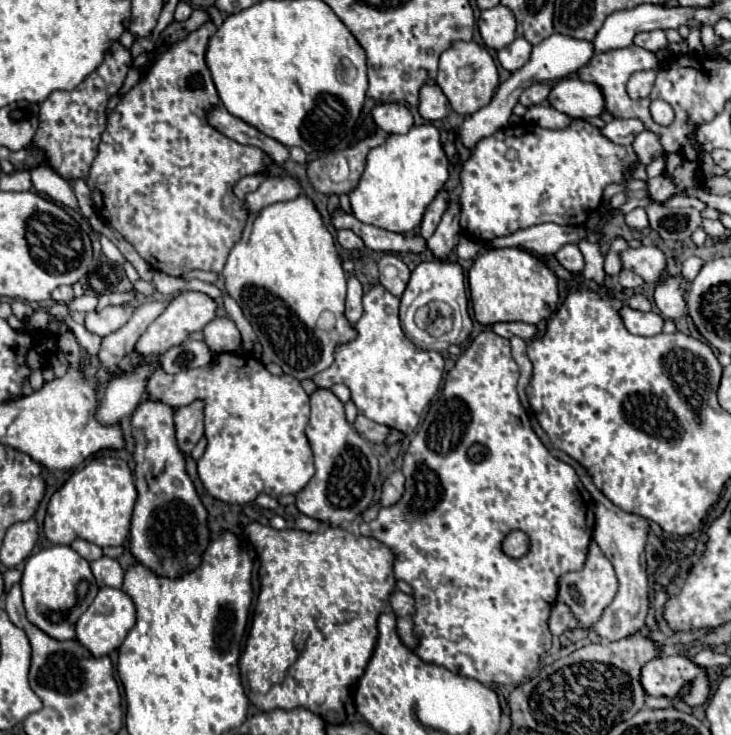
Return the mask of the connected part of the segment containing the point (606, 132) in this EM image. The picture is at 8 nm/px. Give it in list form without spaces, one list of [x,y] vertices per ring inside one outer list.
[[[618,118],[600,128],[602,136],[606,136],[608,140],[612,140],[614,144],[620,144],[620,146],[630,146],[634,136],[640,134],[642,130],[644,130],[644,126],[640,120],[618,120]]]

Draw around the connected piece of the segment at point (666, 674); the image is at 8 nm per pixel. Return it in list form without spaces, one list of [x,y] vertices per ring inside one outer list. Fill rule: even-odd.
[[[672,654],[672,656],[658,656],[642,666],[640,684],[648,696],[666,696],[674,702],[684,702],[690,708],[698,708],[708,700],[710,694],[710,676],[706,668],[698,666],[688,654]],[[688,686],[688,692],[682,694],[682,688]]]

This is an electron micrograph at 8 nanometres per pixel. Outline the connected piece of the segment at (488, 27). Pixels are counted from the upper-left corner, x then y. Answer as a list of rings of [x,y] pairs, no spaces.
[[[498,4],[490,10],[484,10],[478,18],[478,28],[486,48],[500,50],[516,38],[516,20],[510,8]]]

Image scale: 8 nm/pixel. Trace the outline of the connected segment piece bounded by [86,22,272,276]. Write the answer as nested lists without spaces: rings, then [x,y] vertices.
[[[206,22],[154,58],[146,74],[122,96],[120,104],[110,114],[98,156],[86,180],[96,212],[116,228],[154,270],[170,276],[182,276],[192,270],[222,272],[226,256],[242,238],[242,228],[250,214],[246,212],[244,200],[234,196],[234,184],[242,176],[272,166],[270,156],[260,148],[242,146],[206,124],[206,108],[220,104],[210,70],[204,62],[208,38],[214,30],[216,26]]]

